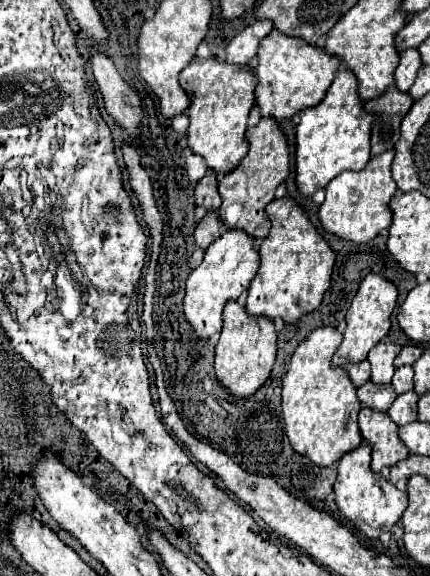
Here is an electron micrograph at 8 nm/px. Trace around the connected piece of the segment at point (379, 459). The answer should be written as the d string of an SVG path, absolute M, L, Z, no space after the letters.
M363 407L359 411L359 429L373 449L373 471L379 473L383 467L393 467L409 455L409 449L397 435L397 423L393 423L387 413Z

